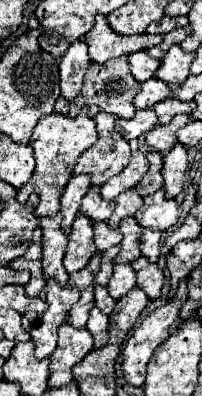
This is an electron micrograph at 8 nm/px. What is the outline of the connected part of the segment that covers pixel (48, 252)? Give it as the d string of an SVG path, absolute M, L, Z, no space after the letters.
M60 213L54 217L42 217L38 227L42 229L42 273L44 279L56 279L62 287L68 285L68 273L62 265L68 237L60 227Z

